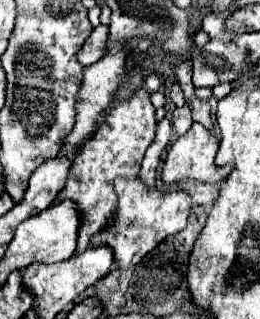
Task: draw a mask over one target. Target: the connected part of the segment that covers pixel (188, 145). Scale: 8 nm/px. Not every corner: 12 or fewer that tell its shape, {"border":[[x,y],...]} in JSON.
{"border":[[194,123],[168,151],[162,181],[220,183],[218,137]]}

